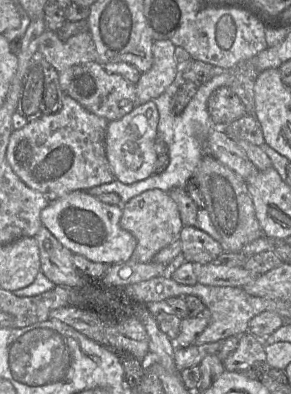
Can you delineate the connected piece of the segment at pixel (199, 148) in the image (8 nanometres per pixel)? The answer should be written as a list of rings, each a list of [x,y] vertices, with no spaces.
[[[214,67],[214,75],[210,81],[197,88],[195,95],[179,115],[174,114],[171,108],[174,86],[152,100],[156,104],[159,113],[157,137],[168,145],[169,164],[162,173],[153,174],[144,180],[132,184],[124,184],[115,179],[110,183],[89,188],[86,192],[96,198],[102,193],[116,193],[120,197],[120,206],[122,208],[133,197],[147,190],[160,189],[169,192],[173,188],[185,188],[187,181],[194,177],[201,158],[205,154],[208,132],[212,130],[212,127],[215,127],[212,125],[208,112],[208,99],[219,87],[230,86],[231,74],[229,71],[225,71],[225,69],[220,67]]]

